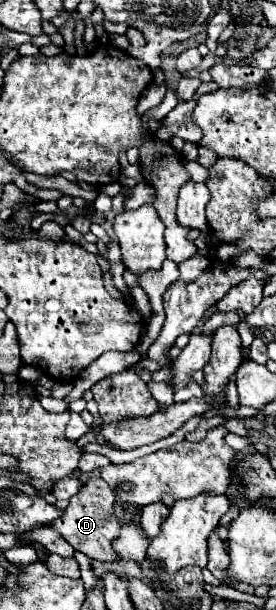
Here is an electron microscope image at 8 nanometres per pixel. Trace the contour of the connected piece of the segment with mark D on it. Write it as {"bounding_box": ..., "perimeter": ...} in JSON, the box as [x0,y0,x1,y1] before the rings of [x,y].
{"bounding_box":[52,477,120,561],"perimeter":[[[100,477],[90,479],[82,485],[82,489],[70,499],[70,505],[66,507],[64,515],[52,523],[56,531],[64,535],[64,539],[76,549],[88,555],[90,559],[98,561],[118,561],[118,553],[114,553],[112,541],[118,537],[120,521],[114,517],[114,493],[110,491],[110,485],[102,481]]]}

